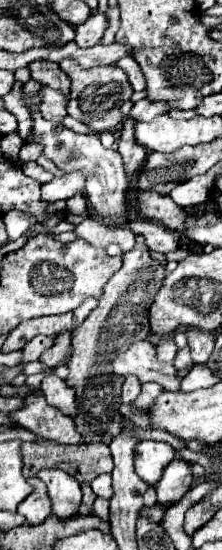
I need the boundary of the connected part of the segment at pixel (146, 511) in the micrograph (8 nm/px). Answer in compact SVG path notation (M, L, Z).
M154 503L154 505L150 505L150 507L142 507L140 509L140 515L142 517L146 517L148 521L152 521L152 523L162 523L162 517L164 517L164 513L166 513L166 509L168 507L172 507L174 503Z

